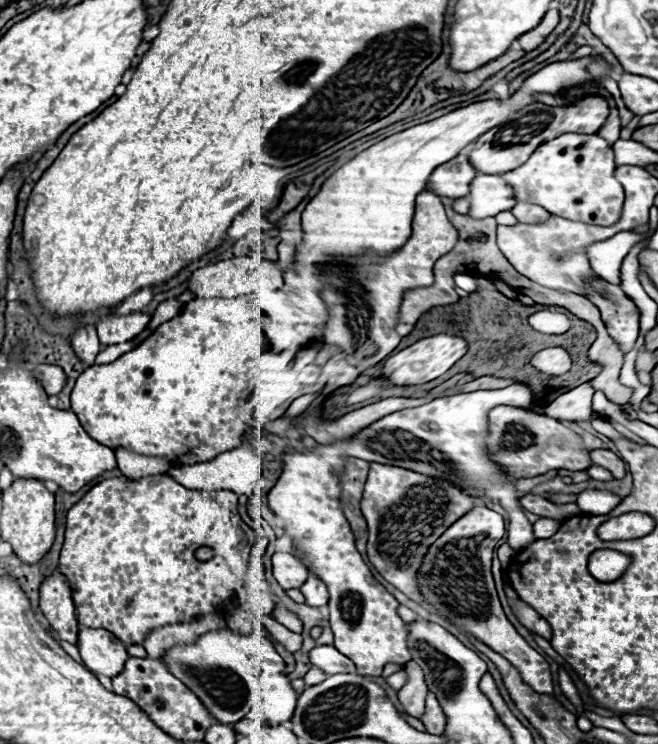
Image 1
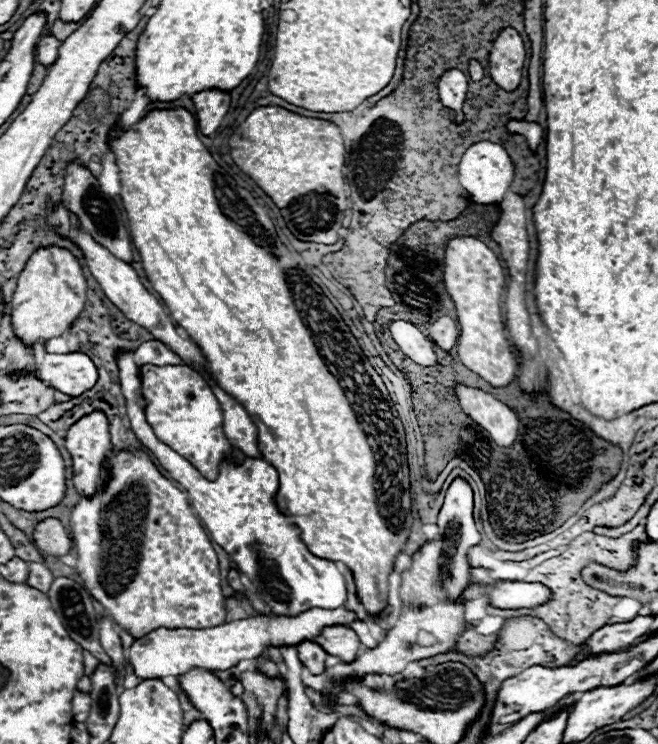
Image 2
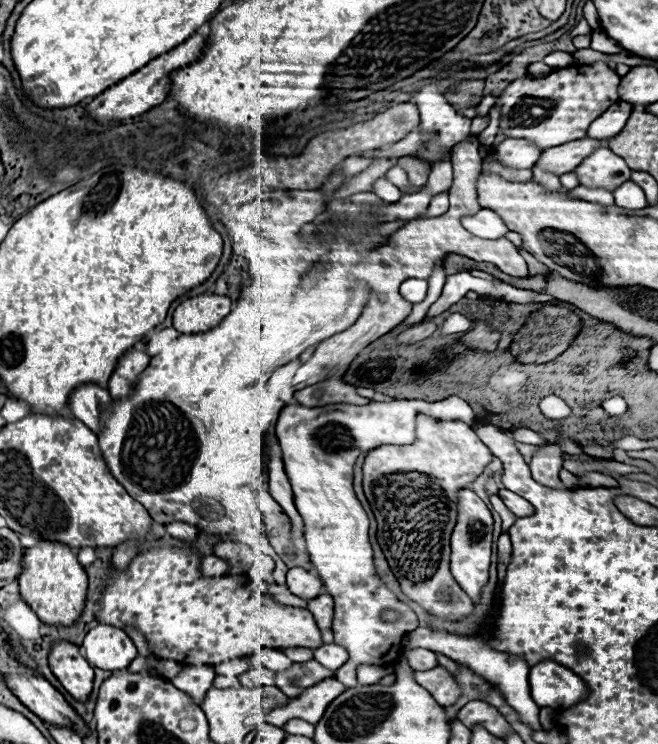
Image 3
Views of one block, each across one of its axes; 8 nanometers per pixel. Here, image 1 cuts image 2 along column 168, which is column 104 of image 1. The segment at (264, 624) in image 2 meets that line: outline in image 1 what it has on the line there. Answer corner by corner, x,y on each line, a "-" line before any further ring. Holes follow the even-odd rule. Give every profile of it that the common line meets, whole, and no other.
80,628
78,648
84,666
90,672
116,676
124,670
124,662
130,658
126,646
104,628

